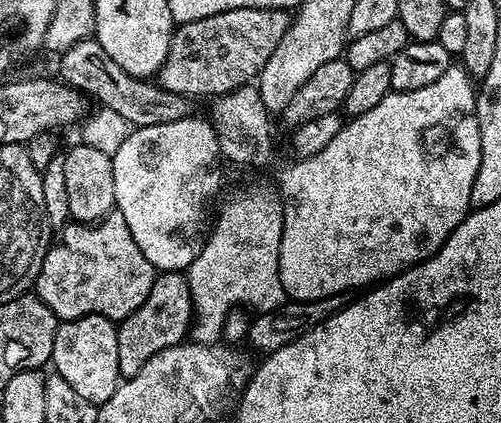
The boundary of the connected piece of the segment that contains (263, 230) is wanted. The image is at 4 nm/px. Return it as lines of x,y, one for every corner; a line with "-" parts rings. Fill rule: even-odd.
242,188
234,192
230,200
222,204
218,212
218,221
213,221
208,235
205,237
200,254
192,261
184,275
190,287
190,297
194,300
194,320
196,332
205,343
217,345
218,335
226,324
226,315
233,304
247,304
255,308
255,313
272,311
280,307
287,299
284,286
280,282
278,259
280,258
280,242
282,241
282,205
279,197
274,196
266,188

